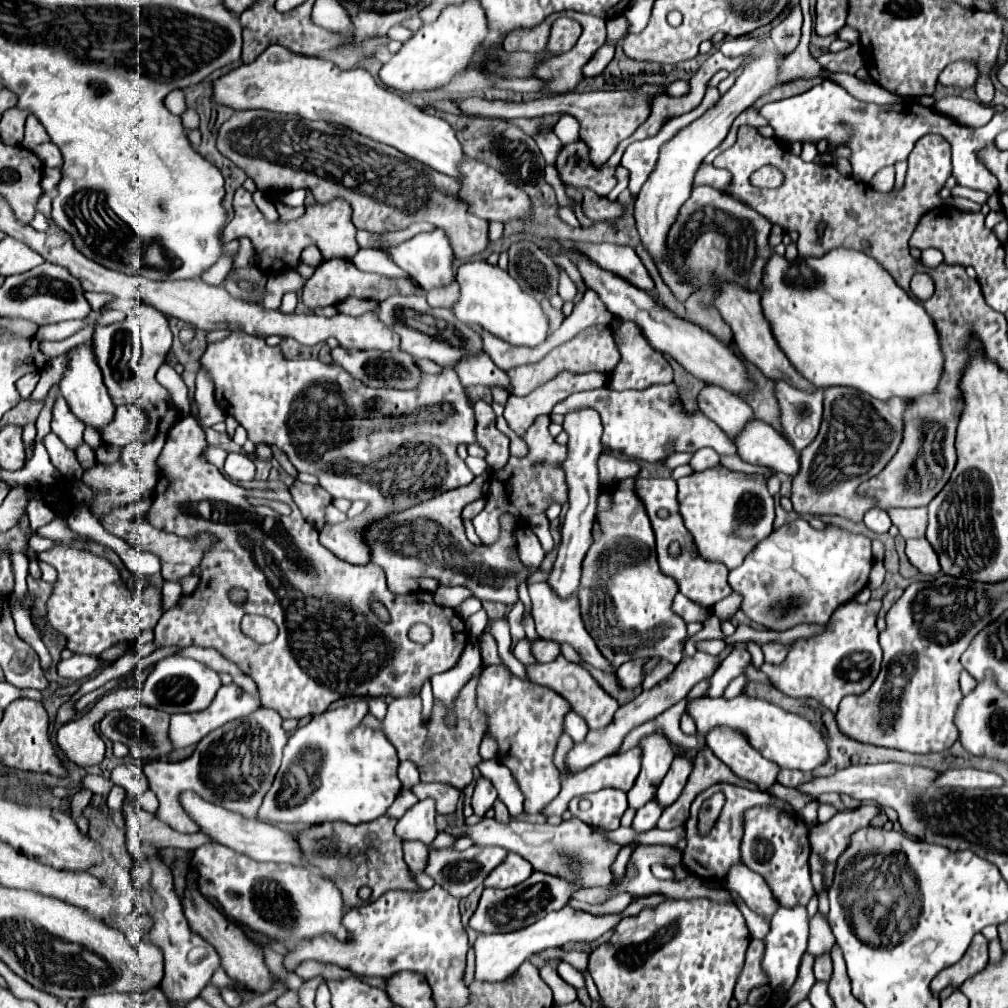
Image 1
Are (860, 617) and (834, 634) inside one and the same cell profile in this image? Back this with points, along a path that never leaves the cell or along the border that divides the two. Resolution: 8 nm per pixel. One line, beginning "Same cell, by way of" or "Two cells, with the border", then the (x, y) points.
Same cell, by way of (848, 624)

